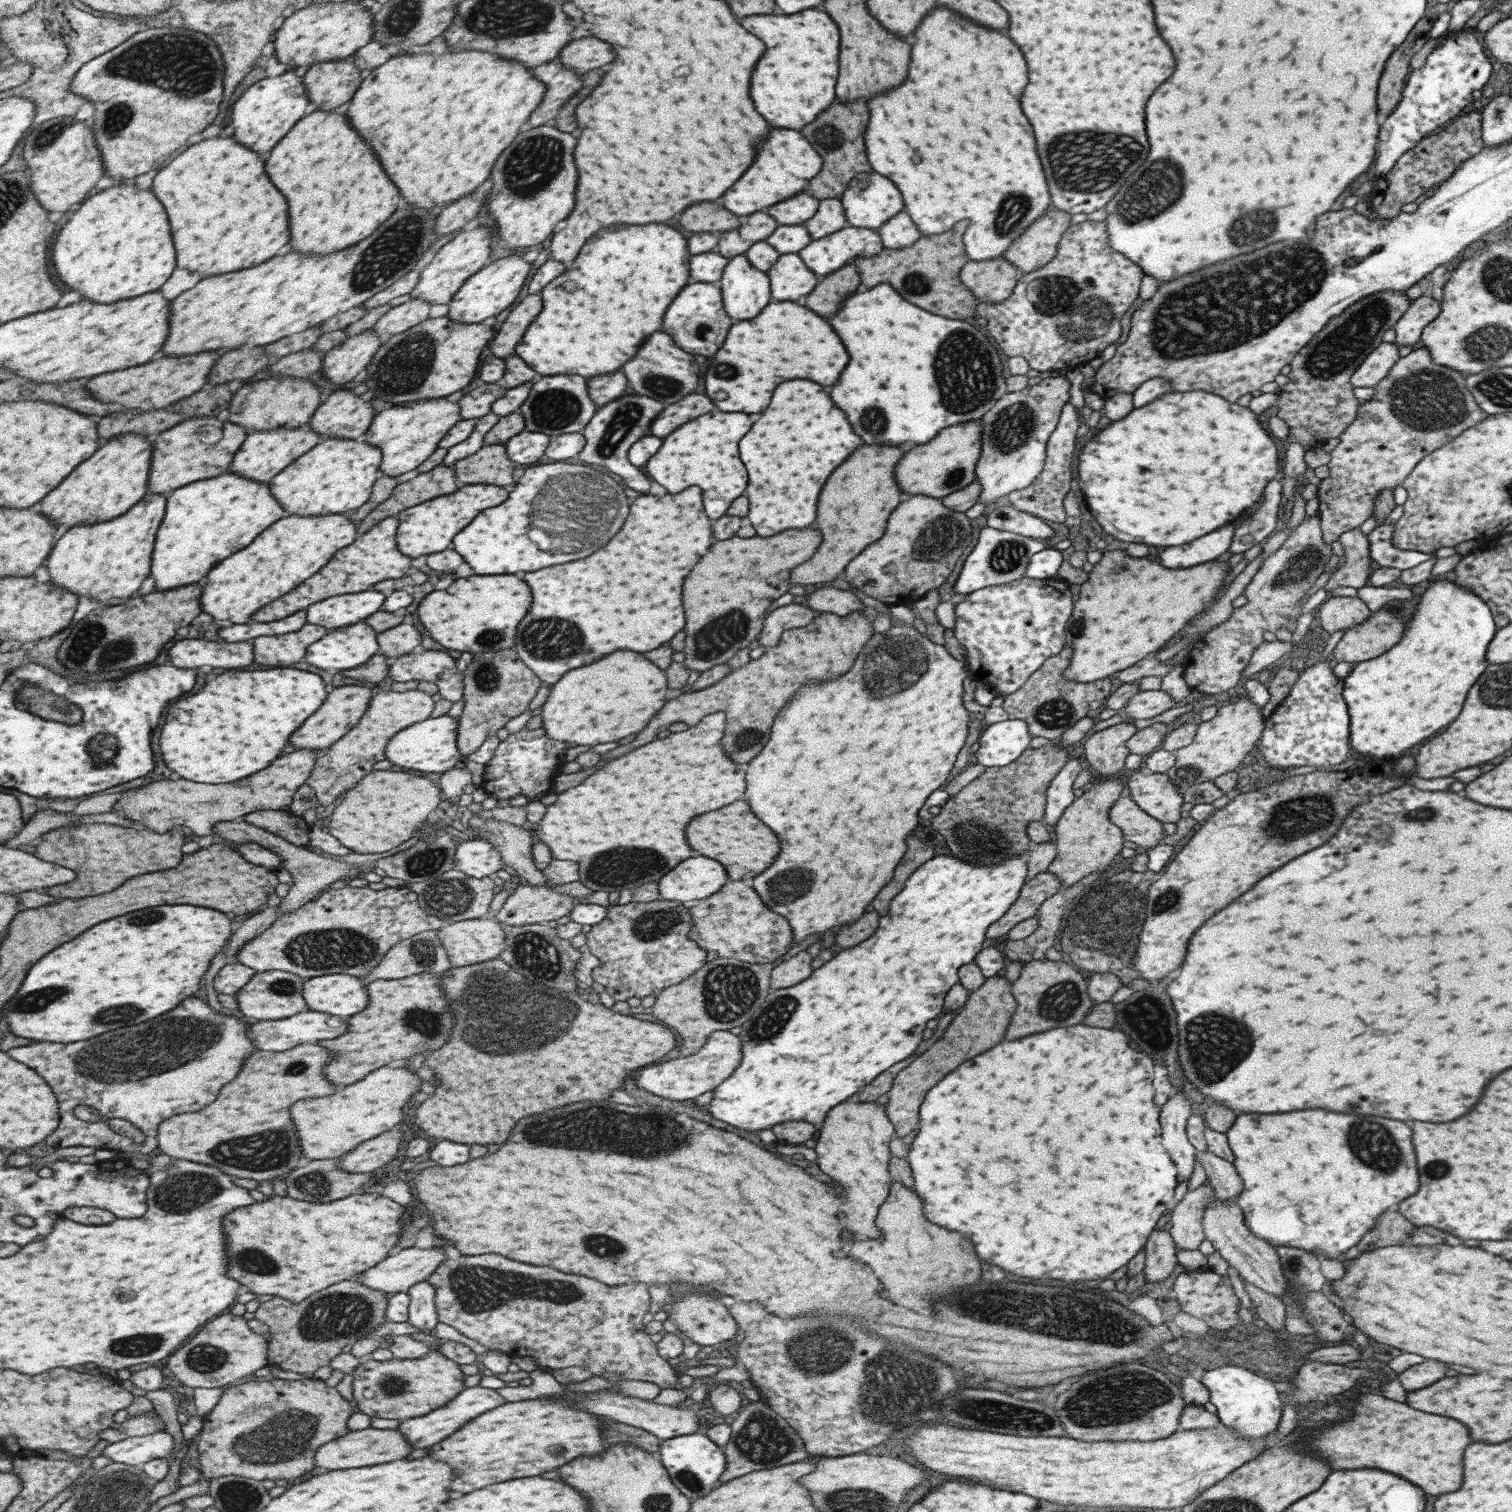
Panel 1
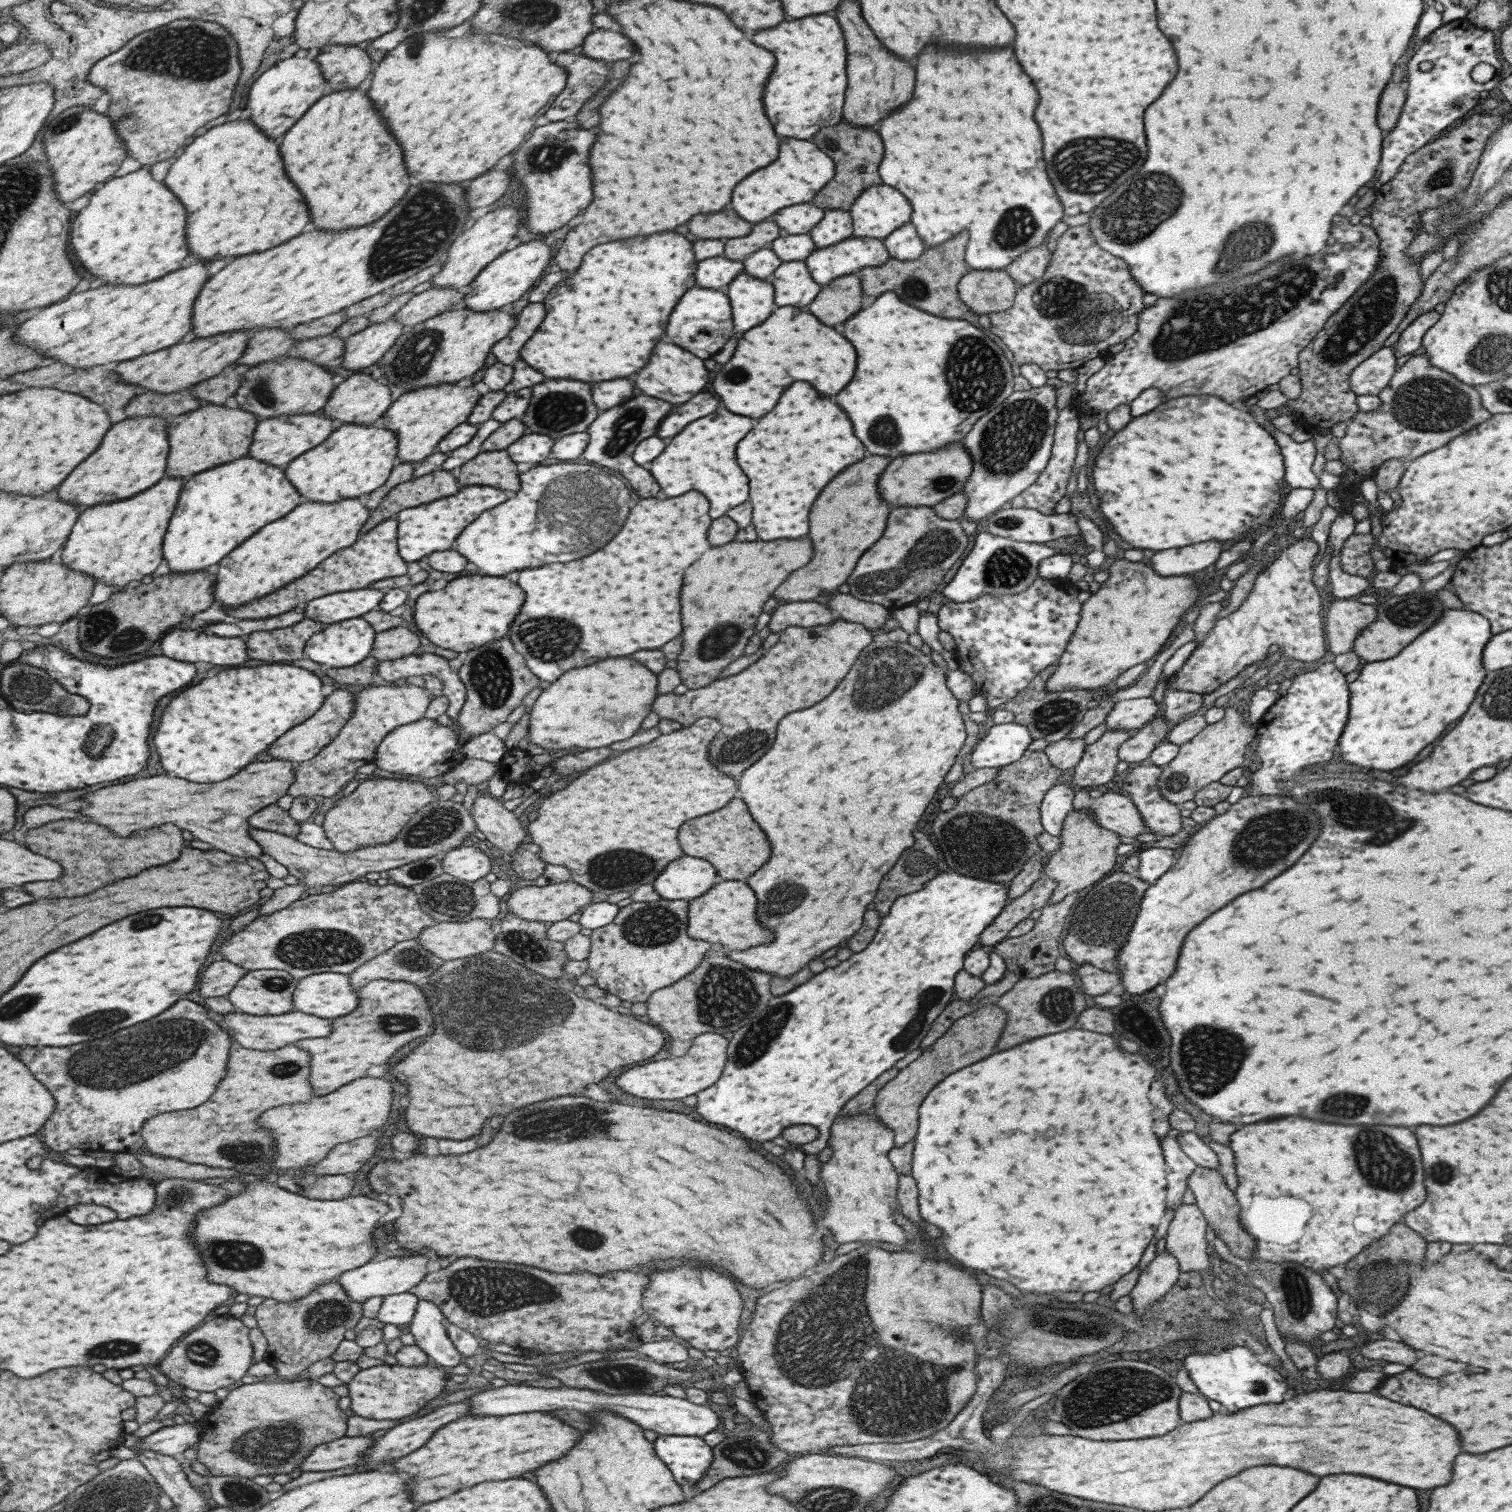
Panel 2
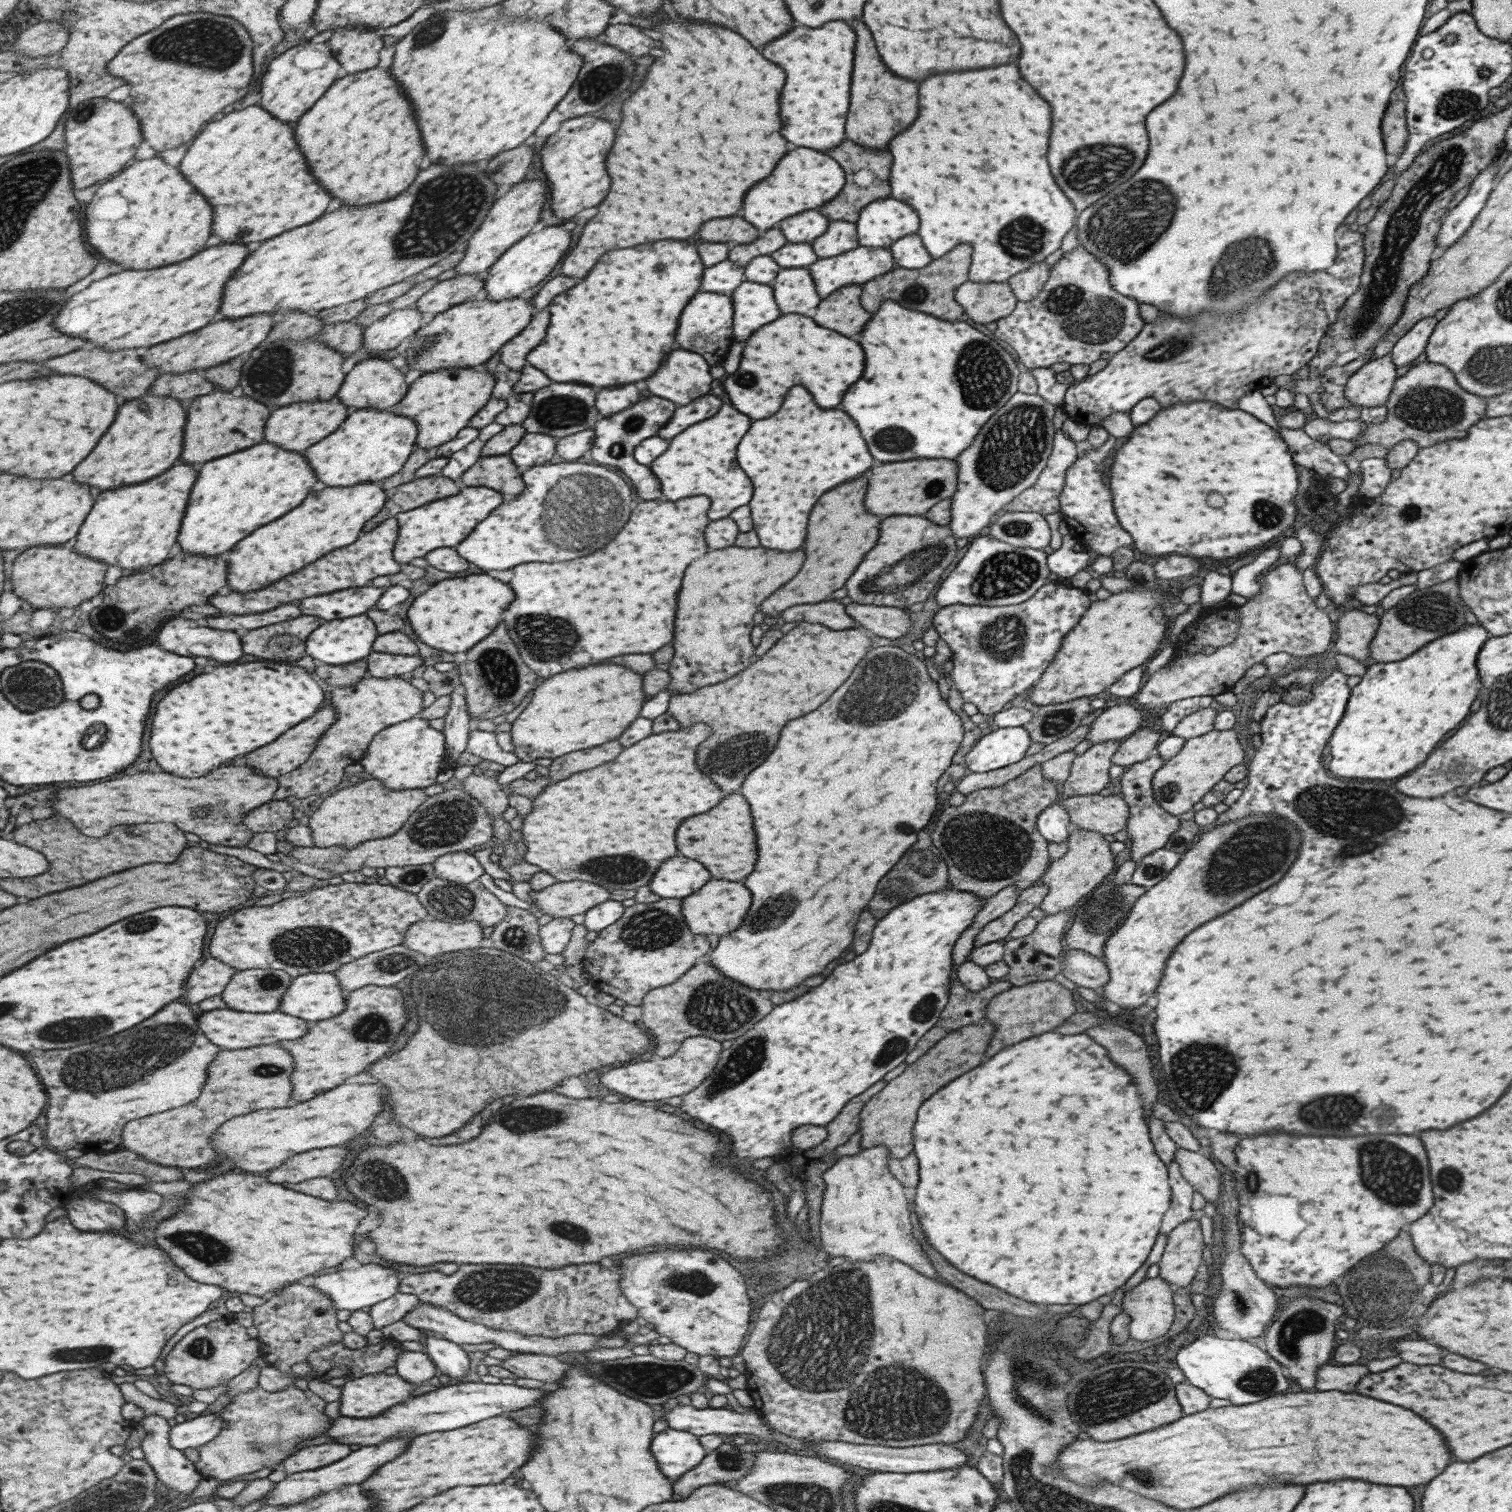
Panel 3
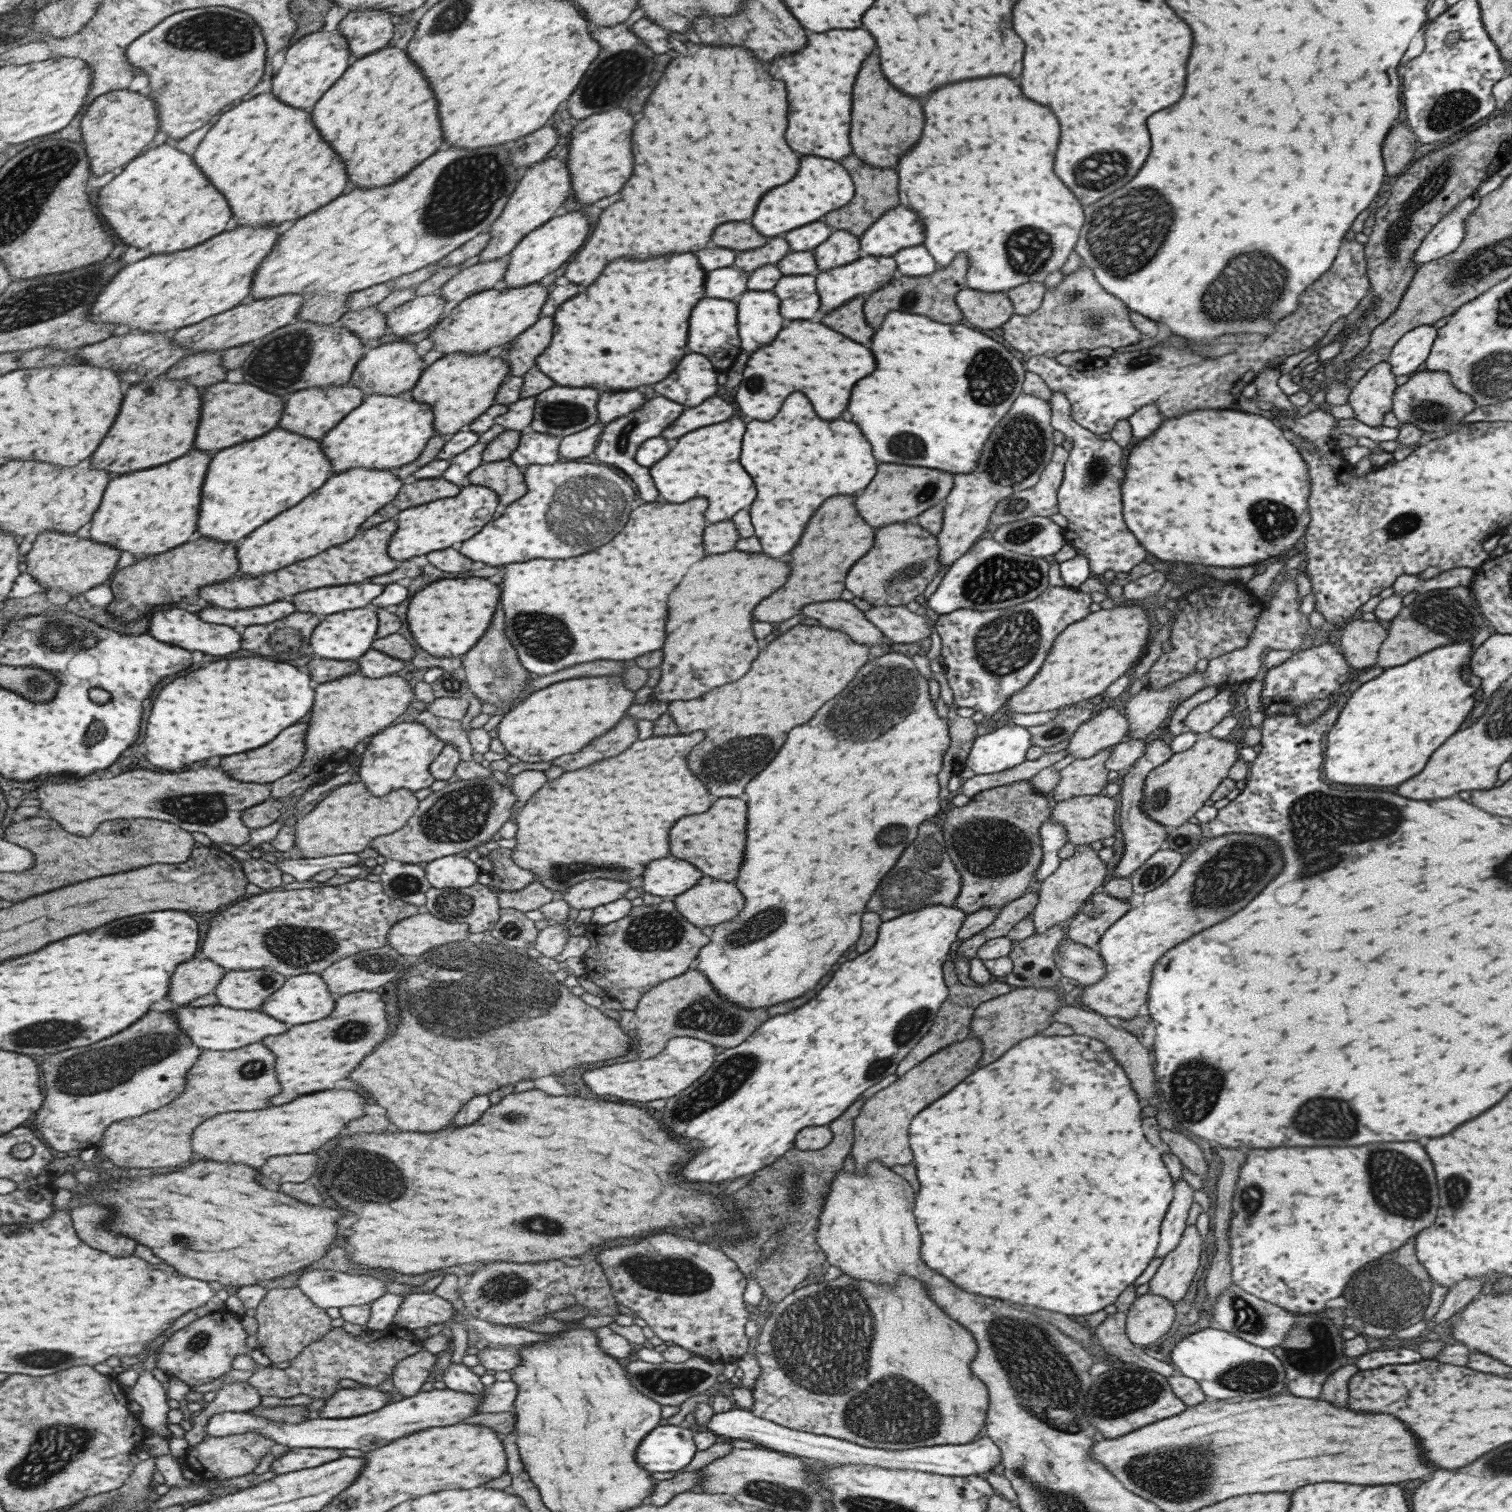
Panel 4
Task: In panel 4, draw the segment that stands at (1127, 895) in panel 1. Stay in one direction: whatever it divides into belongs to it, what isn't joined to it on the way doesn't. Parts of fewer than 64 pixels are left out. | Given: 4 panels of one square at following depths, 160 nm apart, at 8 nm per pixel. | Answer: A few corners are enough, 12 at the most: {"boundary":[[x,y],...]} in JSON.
{"boundary":[[1092,894],[1067,926],[1069,942],[1096,949],[1133,902]]}

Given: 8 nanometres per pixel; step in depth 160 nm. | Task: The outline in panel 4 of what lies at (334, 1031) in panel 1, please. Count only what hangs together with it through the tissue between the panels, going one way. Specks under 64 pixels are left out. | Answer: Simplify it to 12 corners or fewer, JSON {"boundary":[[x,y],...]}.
{"boundary":[[221,1004],[175,1010],[205,1050],[235,1050],[289,1026]]}

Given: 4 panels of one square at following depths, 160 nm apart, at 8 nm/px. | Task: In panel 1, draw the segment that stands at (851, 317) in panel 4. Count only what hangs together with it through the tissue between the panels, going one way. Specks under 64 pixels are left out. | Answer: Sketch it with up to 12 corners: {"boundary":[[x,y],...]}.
{"boundary":[[854,263],[820,278],[803,300],[819,316],[862,288]]}

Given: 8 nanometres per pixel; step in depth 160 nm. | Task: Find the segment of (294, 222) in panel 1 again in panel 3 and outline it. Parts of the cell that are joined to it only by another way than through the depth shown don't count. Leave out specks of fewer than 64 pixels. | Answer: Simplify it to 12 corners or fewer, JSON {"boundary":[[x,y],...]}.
{"boundary":[[389,68],[338,79],[295,125],[345,206],[385,202],[423,146]]}

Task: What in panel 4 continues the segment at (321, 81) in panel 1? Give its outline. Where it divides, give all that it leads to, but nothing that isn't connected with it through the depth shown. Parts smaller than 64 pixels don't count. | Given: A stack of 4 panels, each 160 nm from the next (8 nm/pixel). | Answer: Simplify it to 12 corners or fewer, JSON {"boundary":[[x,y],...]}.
{"boundary":[[349,11],[338,27],[353,59],[388,46],[389,11]]}

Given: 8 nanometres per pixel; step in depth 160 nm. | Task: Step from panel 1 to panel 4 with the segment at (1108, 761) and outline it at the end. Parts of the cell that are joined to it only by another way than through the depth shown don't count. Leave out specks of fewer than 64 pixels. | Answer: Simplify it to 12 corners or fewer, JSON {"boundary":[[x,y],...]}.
{"boundary":[[1112,747],[1074,759],[1050,792],[1059,802],[1102,794]]}

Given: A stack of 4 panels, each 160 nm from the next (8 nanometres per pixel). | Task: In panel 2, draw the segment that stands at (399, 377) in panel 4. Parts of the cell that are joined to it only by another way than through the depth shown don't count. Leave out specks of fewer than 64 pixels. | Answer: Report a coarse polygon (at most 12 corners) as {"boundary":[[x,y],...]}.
{"boundary":[[370,374],[339,383],[322,412],[338,425],[377,424],[390,387]]}

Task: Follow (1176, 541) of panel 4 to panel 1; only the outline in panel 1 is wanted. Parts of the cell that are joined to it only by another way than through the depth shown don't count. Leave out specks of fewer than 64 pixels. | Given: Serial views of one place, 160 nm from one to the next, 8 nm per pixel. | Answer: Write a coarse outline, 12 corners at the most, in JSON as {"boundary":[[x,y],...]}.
{"boundary":[[1215,394],[1099,430],[1079,490],[1113,538],[1177,546],[1263,500],[1273,438]]}

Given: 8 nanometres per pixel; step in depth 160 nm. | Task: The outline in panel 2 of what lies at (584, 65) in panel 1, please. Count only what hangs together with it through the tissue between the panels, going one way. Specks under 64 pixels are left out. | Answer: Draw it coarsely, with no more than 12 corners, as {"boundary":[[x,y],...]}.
{"boundary":[[593,29],[580,47],[587,58],[613,62],[633,56],[619,32]]}

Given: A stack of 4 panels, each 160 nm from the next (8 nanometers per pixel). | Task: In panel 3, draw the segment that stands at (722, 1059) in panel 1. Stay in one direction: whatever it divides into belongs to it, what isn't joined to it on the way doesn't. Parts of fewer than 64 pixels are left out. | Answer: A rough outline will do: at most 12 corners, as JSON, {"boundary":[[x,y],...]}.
{"boundary":[[690,1036],[665,1058],[625,1064],[601,1084],[635,1100],[691,1092],[721,1043]]}

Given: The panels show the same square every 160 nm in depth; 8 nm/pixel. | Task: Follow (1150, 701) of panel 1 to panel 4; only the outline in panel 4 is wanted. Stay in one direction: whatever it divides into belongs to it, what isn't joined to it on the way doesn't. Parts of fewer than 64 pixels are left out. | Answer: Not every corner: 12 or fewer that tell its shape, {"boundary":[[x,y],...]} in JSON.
{"boundary":[[1117,705],[1075,729],[1065,752],[1075,759],[1119,744],[1128,720]]}

